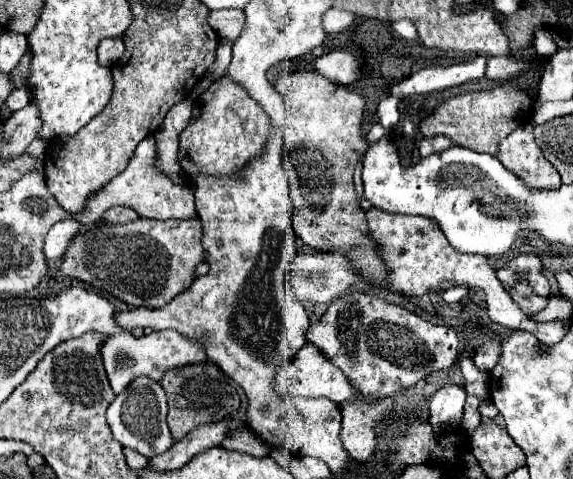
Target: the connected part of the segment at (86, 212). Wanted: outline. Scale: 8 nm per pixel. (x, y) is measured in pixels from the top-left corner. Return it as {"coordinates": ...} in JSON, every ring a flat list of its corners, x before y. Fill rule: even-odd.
{"coordinates":[[152,135,138,144,127,168,125,168,125,172,121,172,109,184,105,184,101,190,97,190,87,200,87,204,79,212,79,216,71,216,71,218,75,218,79,224,87,226,87,224,93,224,95,220,99,220,105,214,105,210,109,210,113,206,131,206,139,212,139,216,153,218,153,220,189,220,189,218,197,218,195,196,193,196,191,188,173,184,171,180,167,180,155,168,155,138]]}

